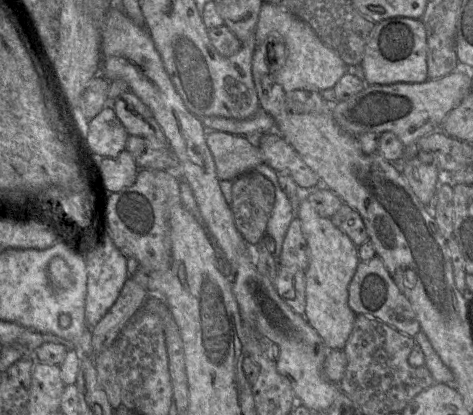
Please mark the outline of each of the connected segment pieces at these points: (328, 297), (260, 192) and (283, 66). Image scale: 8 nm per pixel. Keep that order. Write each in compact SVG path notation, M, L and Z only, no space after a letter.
M306 197L300 200L295 217L301 221L302 233L308 245L309 264L305 270L306 307L304 317L330 349L343 350L353 330L356 317L348 304L348 287L360 262L357 246L333 224L330 218L320 216Z
M249 171L233 181L231 210L237 230L249 245L257 245L266 234L266 227L275 202L273 183L256 171Z
M263 3L259 12L259 17L255 29L255 43L263 44L267 40L268 51L266 50L266 58L268 58L270 42L284 45L284 52L277 54L277 58L272 58L268 63L268 68L272 71L272 79L274 79L284 91L306 90L321 92L325 89L334 88L339 79L347 73L348 65L329 47L327 47L312 28L300 18L291 14L286 9L270 4Z

